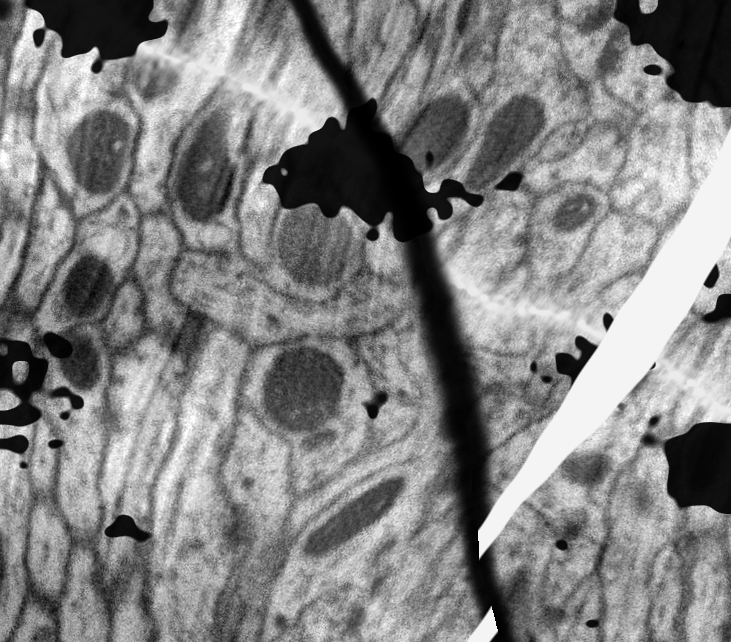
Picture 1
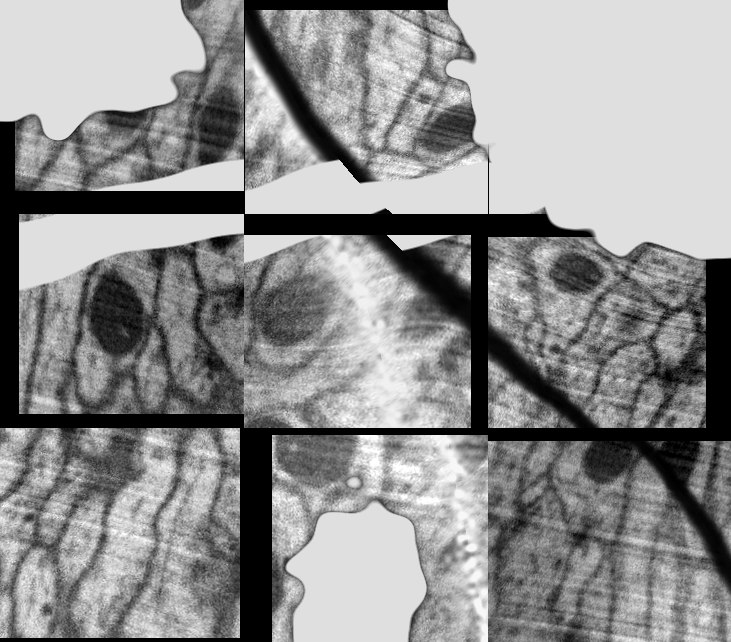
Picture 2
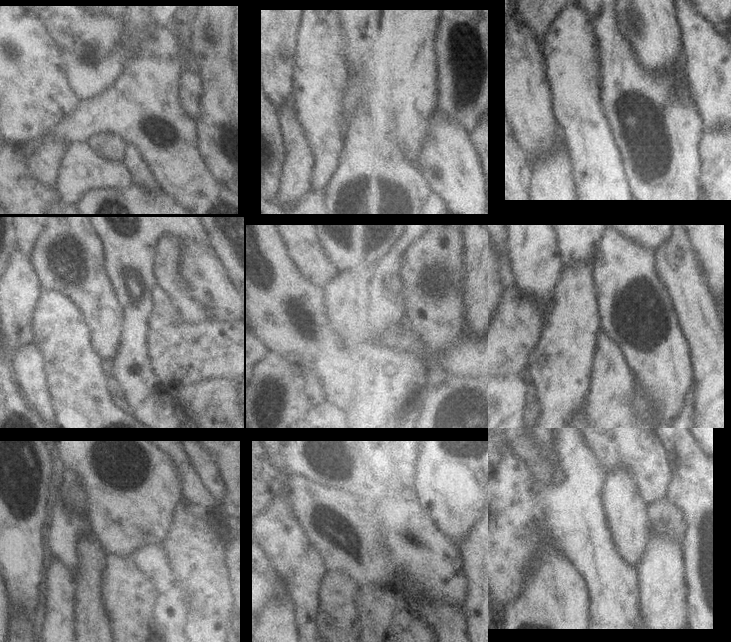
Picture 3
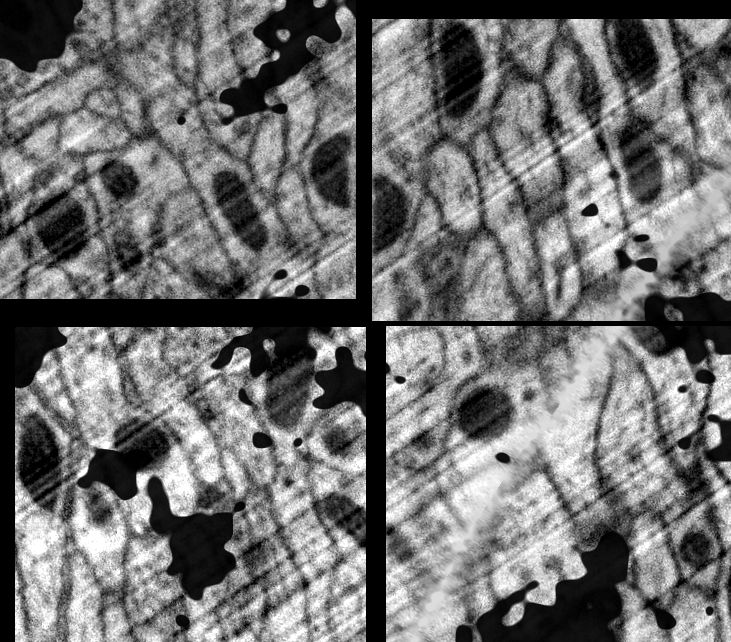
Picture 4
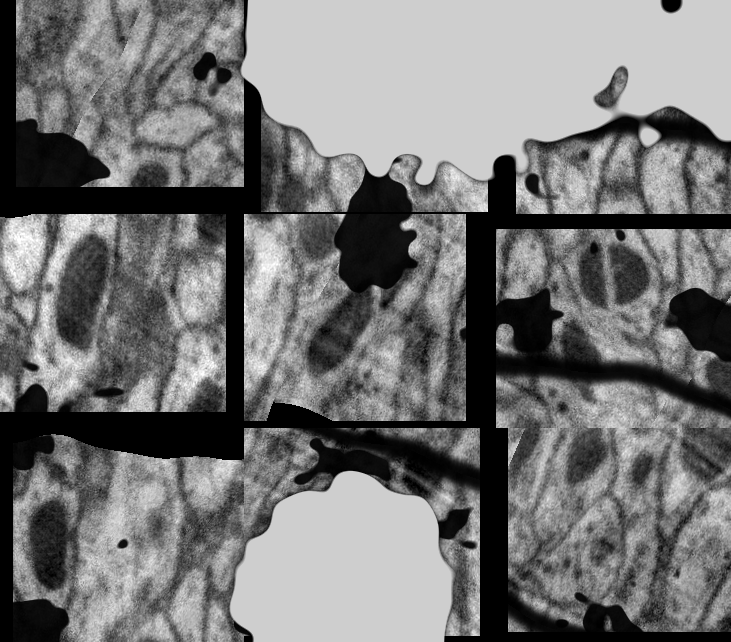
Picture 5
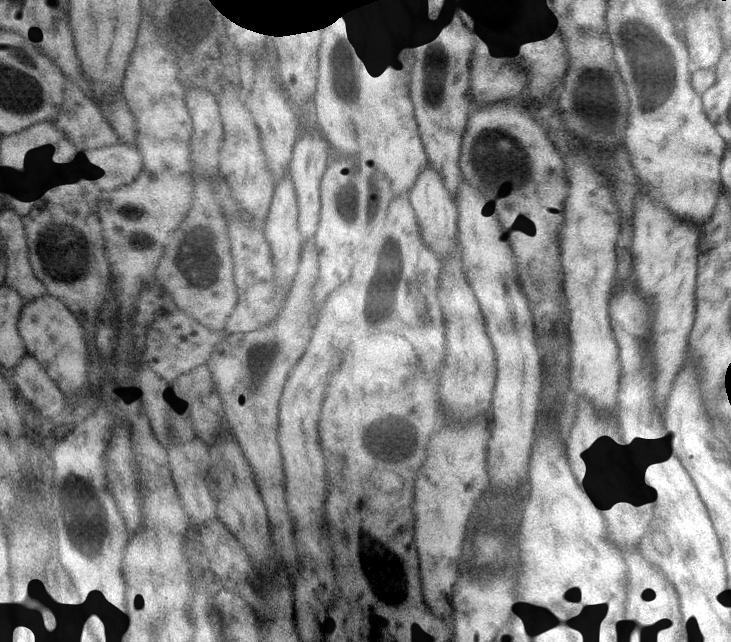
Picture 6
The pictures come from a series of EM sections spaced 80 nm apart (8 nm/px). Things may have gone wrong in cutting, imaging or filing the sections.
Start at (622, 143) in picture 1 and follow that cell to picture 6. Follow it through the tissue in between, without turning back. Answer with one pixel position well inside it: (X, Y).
(111, 167)

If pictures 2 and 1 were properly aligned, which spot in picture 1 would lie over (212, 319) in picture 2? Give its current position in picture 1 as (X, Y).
(198, 282)

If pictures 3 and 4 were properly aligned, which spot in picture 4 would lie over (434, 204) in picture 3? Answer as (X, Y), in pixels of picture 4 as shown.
(429, 203)

